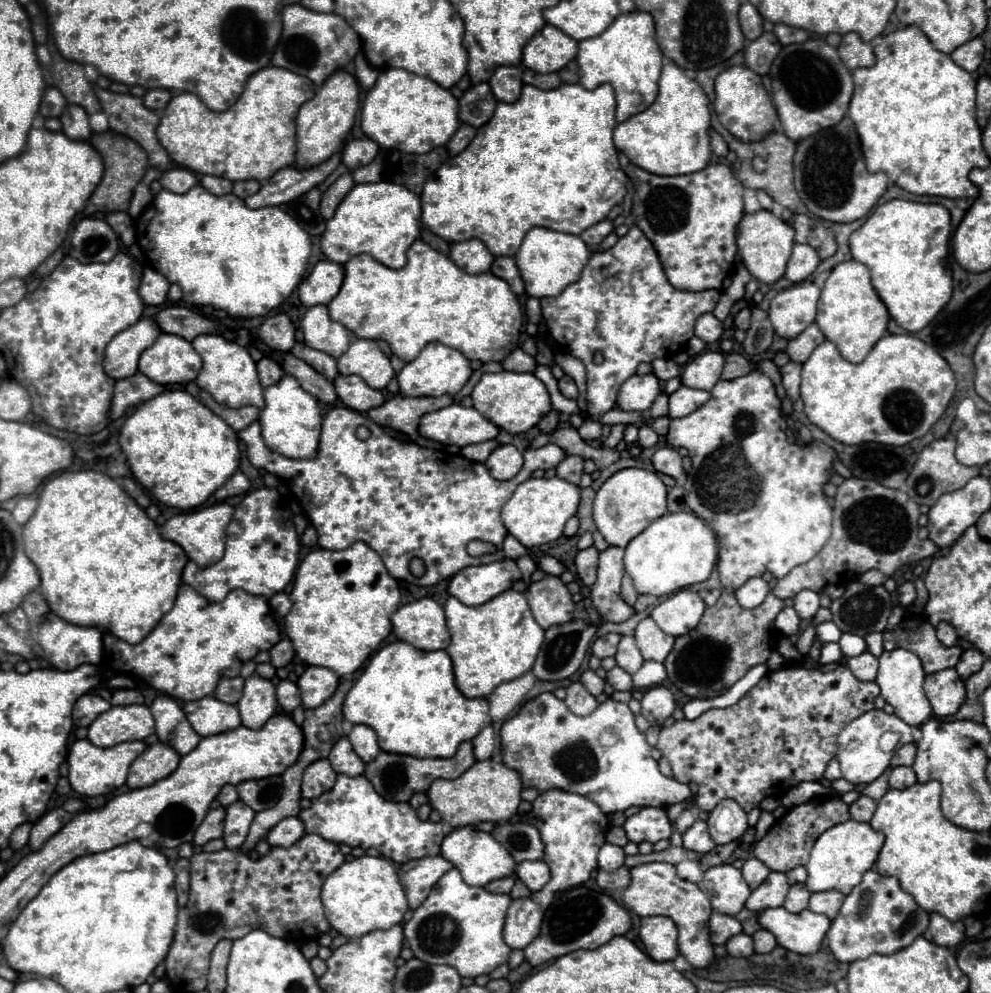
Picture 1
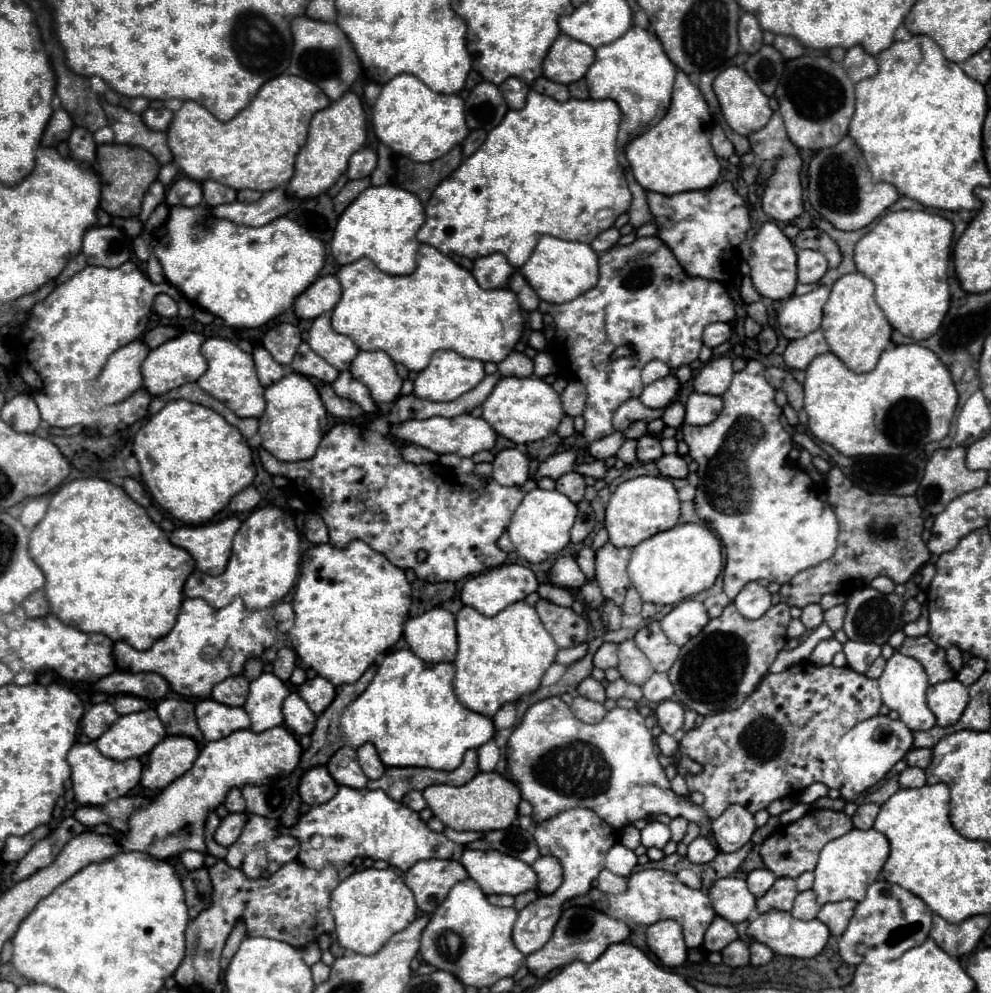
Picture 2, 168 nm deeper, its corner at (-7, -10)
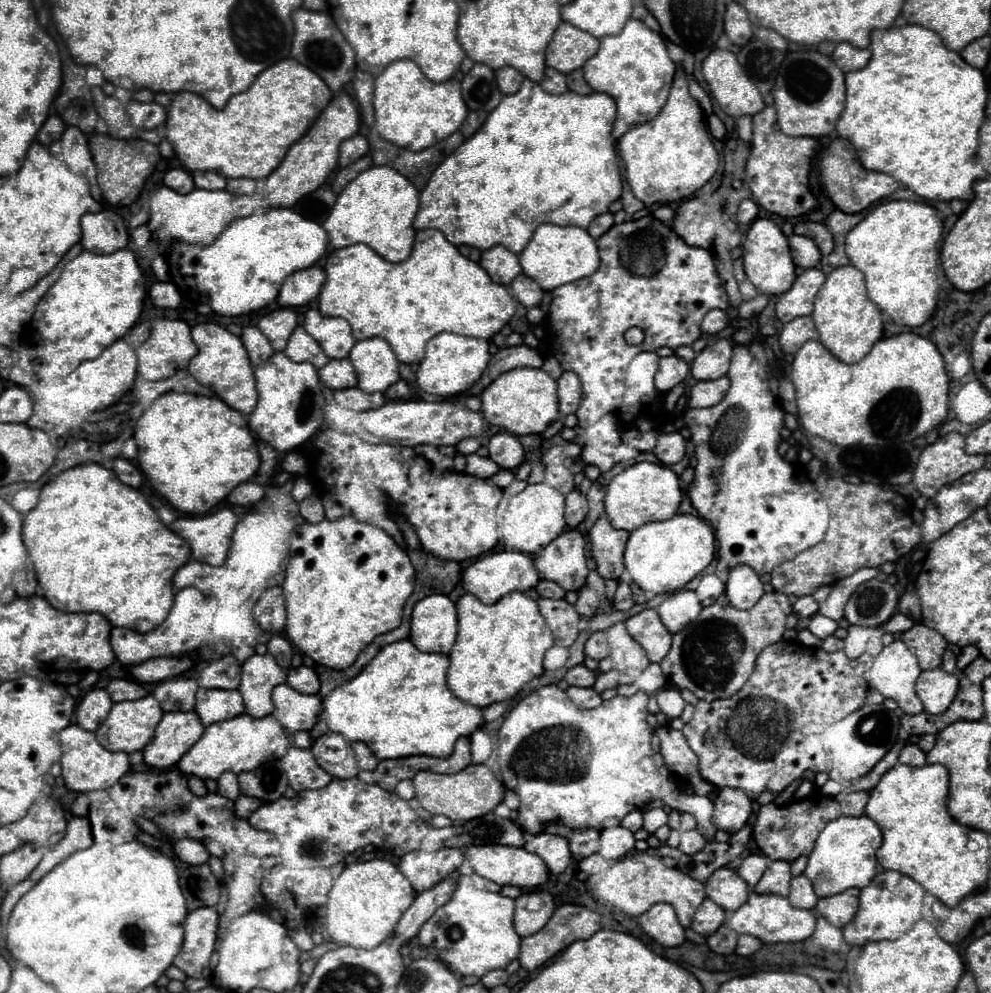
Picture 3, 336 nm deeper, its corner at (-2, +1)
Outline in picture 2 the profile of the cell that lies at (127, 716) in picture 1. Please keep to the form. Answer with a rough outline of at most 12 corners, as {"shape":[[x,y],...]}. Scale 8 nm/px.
{"shape":[[150,708],[120,716],[94,744],[108,758],[148,754],[166,728]]}

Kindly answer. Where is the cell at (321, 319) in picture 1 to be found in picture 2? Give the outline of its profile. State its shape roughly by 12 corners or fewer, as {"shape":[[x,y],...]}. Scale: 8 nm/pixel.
{"shape":[[330,314],[312,322],[310,348],[340,372],[358,354],[352,338],[332,330]]}

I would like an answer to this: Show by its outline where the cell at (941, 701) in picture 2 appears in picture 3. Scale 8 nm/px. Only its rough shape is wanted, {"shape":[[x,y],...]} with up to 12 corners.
{"shape":[[943,669],[921,671],[917,697],[931,715],[943,713],[959,679]]}

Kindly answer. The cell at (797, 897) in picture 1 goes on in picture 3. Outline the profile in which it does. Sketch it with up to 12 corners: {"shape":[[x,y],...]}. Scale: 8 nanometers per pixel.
{"shape":[[805,875],[791,879],[789,901],[799,909],[813,909],[817,895]]}

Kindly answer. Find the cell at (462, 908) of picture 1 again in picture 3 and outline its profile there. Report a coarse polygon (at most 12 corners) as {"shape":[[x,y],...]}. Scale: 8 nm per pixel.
{"shape":[[459,877],[421,947],[483,977],[519,955],[515,901]]}

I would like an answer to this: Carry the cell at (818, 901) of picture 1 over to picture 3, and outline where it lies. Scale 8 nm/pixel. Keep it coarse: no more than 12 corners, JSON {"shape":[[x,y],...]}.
{"shape":[[859,889],[823,897],[817,913],[845,927],[857,913]]}

